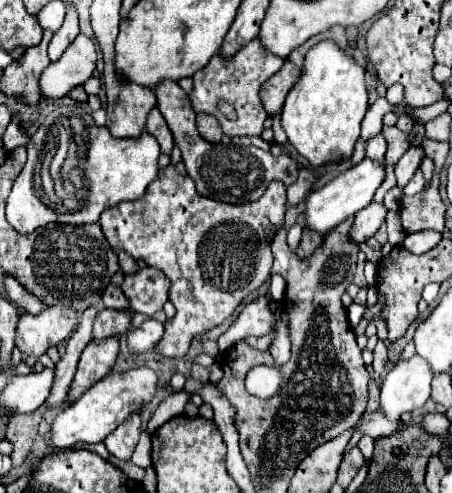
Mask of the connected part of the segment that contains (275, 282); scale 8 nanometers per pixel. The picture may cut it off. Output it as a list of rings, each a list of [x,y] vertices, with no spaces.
[[[272,275],[270,277],[270,295],[274,297],[276,303],[280,303],[284,299],[284,289],[286,289],[286,283],[280,275]]]

